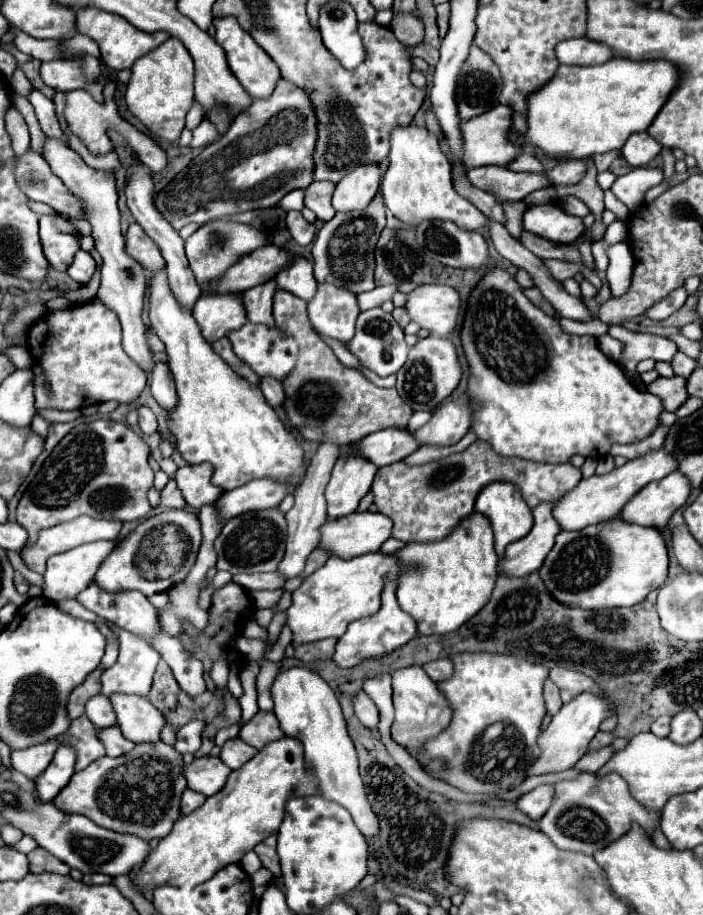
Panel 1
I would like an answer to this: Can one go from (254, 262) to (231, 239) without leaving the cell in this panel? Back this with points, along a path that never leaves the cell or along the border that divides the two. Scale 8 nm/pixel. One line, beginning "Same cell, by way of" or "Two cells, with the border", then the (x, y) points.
Two cells, with the border (218, 282), (229, 270), (229, 267), (232, 267), (243, 255), (248, 255), (255, 251), (255, 249), (259, 249), (259, 247), (272, 244)

